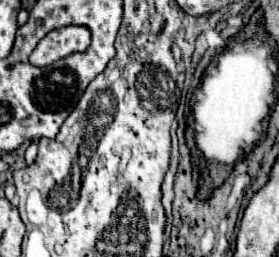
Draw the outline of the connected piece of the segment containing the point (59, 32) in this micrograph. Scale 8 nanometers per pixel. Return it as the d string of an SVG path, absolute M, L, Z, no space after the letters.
M60 27L52 29L40 43L34 47L30 55L30 63L38 67L46 67L56 59L62 59L76 51L86 51L90 45L90 31L86 27Z

